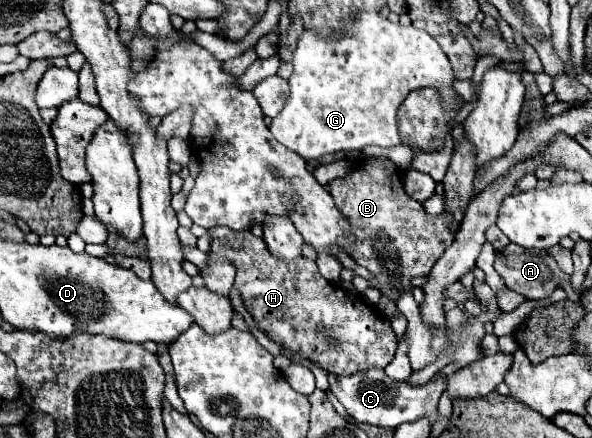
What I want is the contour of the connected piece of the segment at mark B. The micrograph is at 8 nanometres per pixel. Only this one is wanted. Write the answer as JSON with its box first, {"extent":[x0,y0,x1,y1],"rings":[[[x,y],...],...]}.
{"extent":[329,158,457,302],"rings":[[[387,158],[359,162],[345,178],[331,180],[329,192],[337,210],[343,212],[351,224],[353,246],[349,256],[373,274],[385,298],[397,302],[401,294],[411,292],[413,278],[431,272],[433,264],[455,240],[457,228],[453,214],[443,212],[431,216],[423,204],[409,198],[403,190],[403,172],[399,172],[395,164],[385,162]]]}

